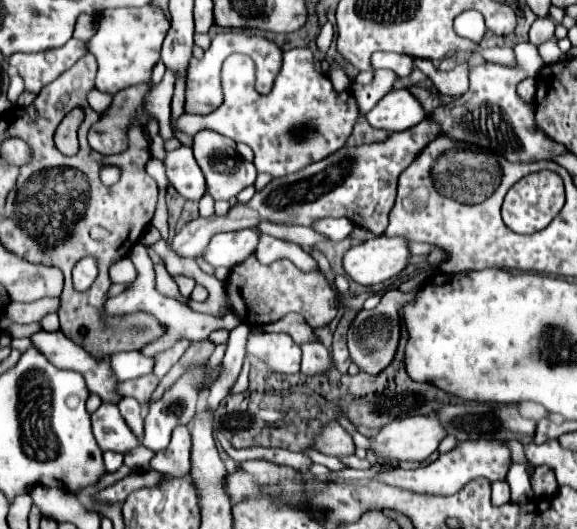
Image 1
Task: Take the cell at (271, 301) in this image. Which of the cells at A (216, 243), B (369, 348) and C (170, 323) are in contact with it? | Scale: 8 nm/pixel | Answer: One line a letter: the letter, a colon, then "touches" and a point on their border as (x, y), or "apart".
A: touches (243, 260)
B: apart
C: touches (236, 316)

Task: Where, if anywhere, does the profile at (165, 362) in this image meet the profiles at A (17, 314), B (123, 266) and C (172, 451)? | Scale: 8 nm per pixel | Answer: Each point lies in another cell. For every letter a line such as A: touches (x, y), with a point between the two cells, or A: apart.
A: apart
B: apart
C: apart

